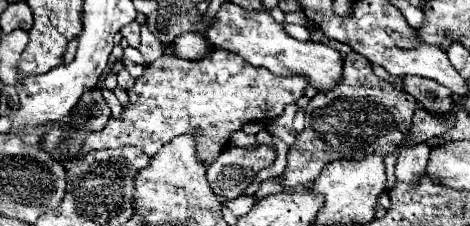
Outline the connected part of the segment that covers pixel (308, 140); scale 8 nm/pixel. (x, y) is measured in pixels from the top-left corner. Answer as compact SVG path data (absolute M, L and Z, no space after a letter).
M356 52L344 56L342 72L342 80L334 88L318 92L304 108L304 132L298 134L296 146L288 152L286 170L278 176L284 188L308 186L316 176L320 176L328 162L338 158L360 160L374 152L392 154L402 146L402 140L408 134L416 100L400 88L400 82L376 78L372 64Z

